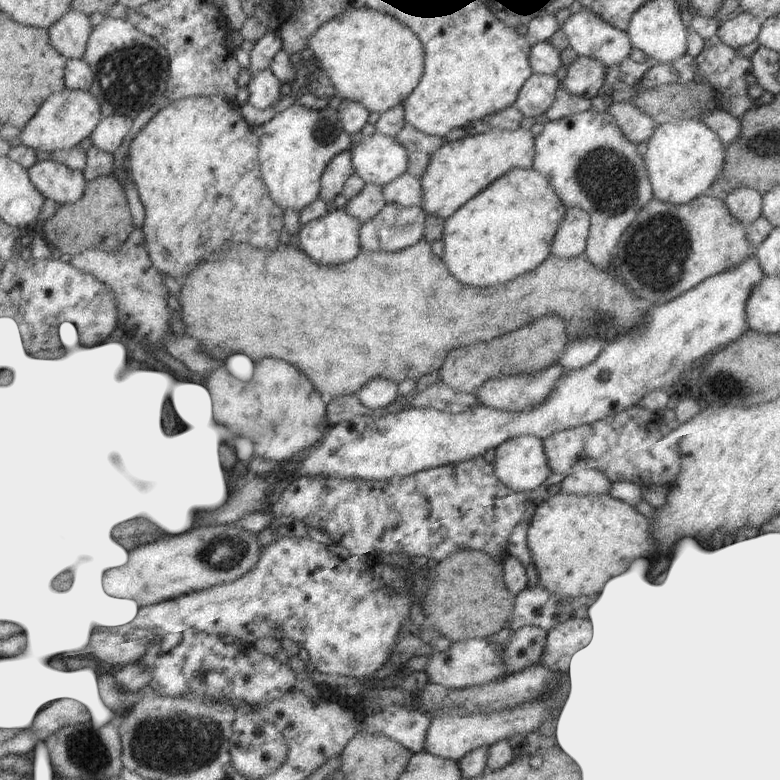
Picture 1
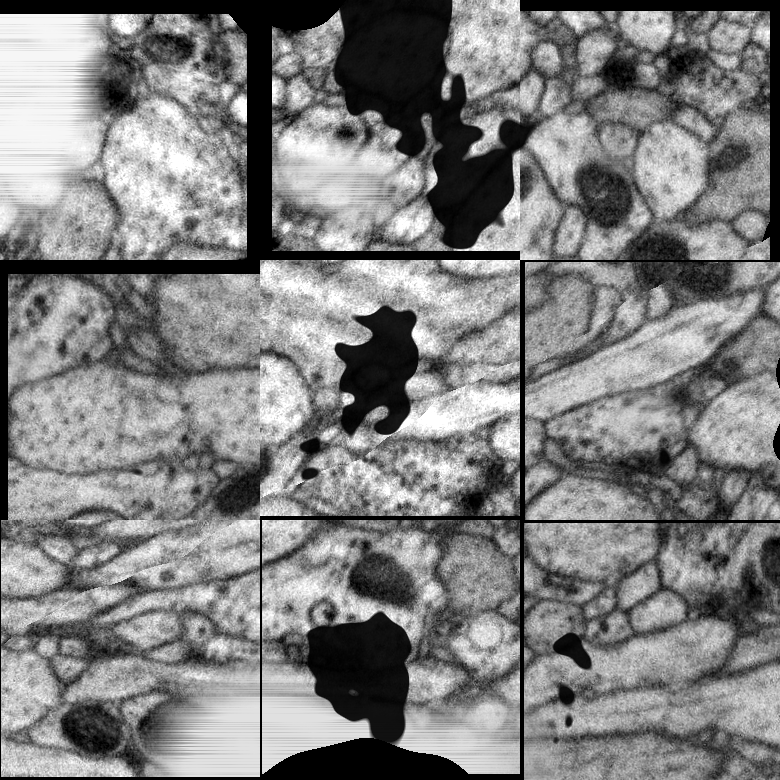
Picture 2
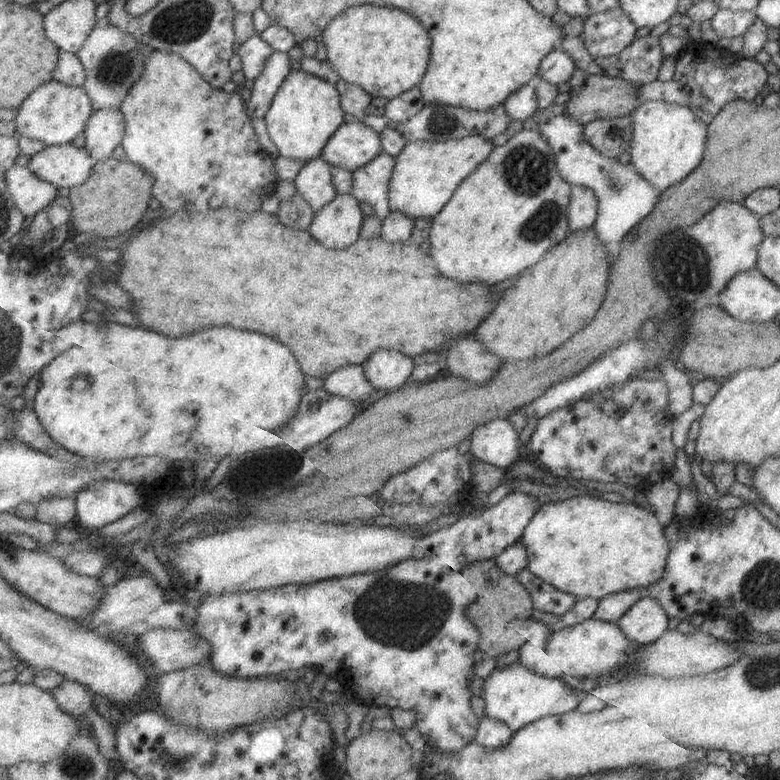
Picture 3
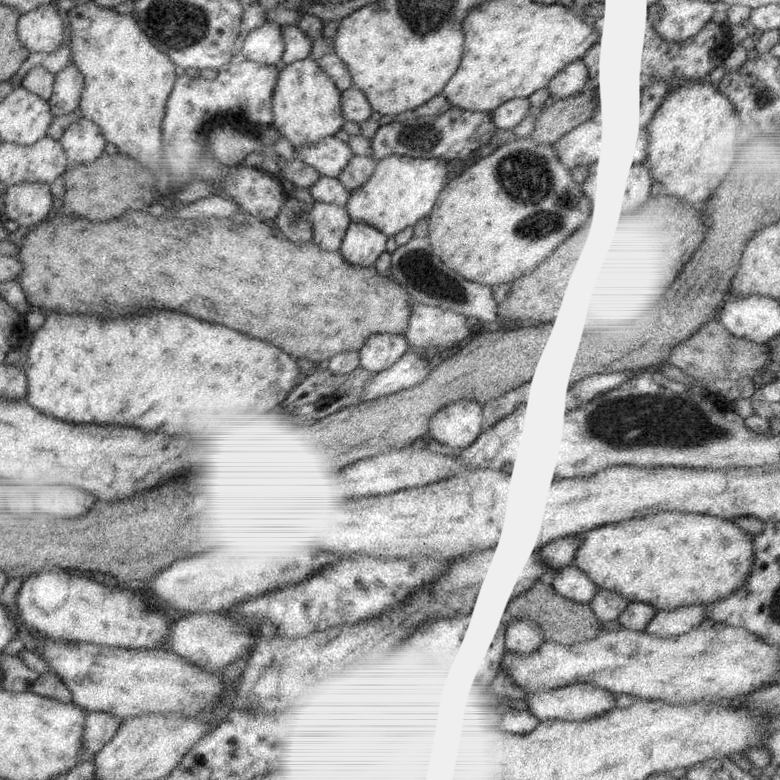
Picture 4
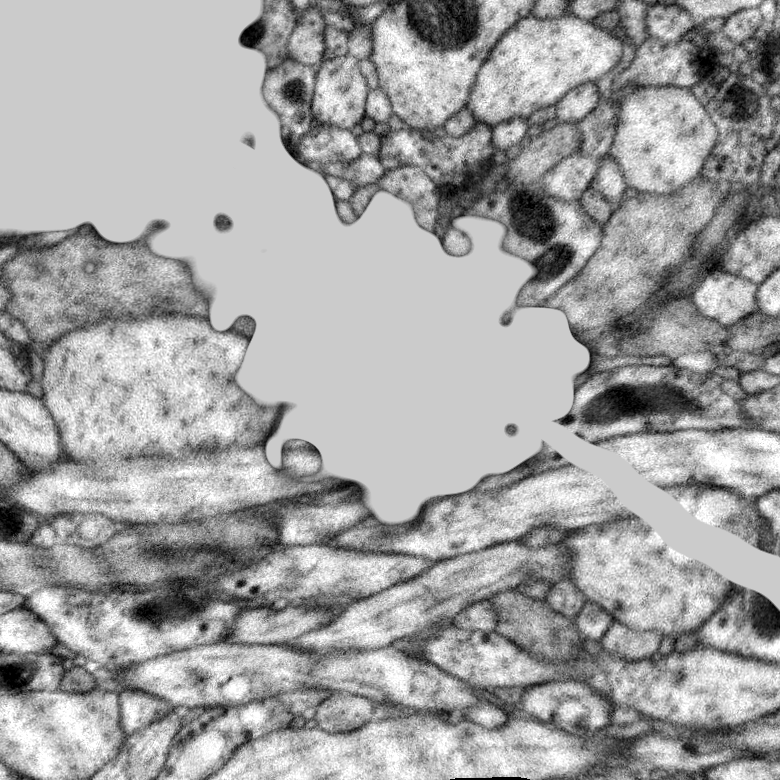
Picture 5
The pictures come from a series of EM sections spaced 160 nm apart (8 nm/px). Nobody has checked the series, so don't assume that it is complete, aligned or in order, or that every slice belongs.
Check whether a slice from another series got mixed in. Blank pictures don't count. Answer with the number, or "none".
none

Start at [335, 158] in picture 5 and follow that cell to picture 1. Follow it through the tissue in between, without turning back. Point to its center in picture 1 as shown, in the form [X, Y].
[377, 159]

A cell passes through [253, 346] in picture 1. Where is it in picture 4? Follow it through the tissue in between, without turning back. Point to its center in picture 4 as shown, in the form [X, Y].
[245, 276]

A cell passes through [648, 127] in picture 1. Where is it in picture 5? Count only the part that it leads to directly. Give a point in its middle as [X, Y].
[570, 178]

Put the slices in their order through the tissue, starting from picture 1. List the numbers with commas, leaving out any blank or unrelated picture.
1, 2, 3, 4, 5

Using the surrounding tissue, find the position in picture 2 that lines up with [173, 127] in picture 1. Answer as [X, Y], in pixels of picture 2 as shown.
[154, 142]

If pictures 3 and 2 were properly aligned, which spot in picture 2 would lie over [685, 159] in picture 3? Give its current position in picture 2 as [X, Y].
[679, 181]

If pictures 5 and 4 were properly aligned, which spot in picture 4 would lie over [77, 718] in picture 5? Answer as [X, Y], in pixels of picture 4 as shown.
[59, 721]

